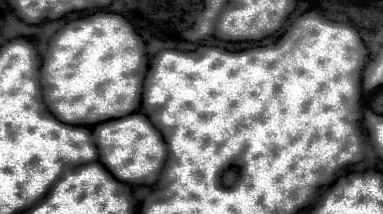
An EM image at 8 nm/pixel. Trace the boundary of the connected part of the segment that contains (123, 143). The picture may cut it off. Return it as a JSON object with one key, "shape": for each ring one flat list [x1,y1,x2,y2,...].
{"shape":[[133,113,121,119,105,121,93,127,95,147,99,151,99,163,121,183,127,185,155,185,161,167,167,157,167,147,161,133,141,113]]}

